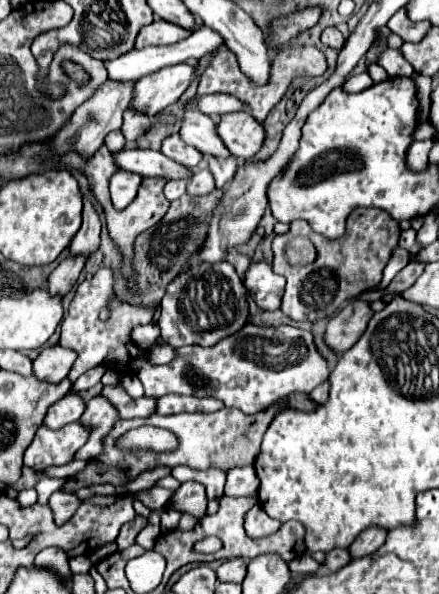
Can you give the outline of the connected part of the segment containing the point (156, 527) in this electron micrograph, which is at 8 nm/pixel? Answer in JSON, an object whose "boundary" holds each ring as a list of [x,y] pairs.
{"boundary":[[[152,512],[152,516],[148,518],[148,526],[136,536],[136,544],[142,546],[144,550],[150,550],[156,542],[156,538],[160,536],[160,514],[158,512]]]}

